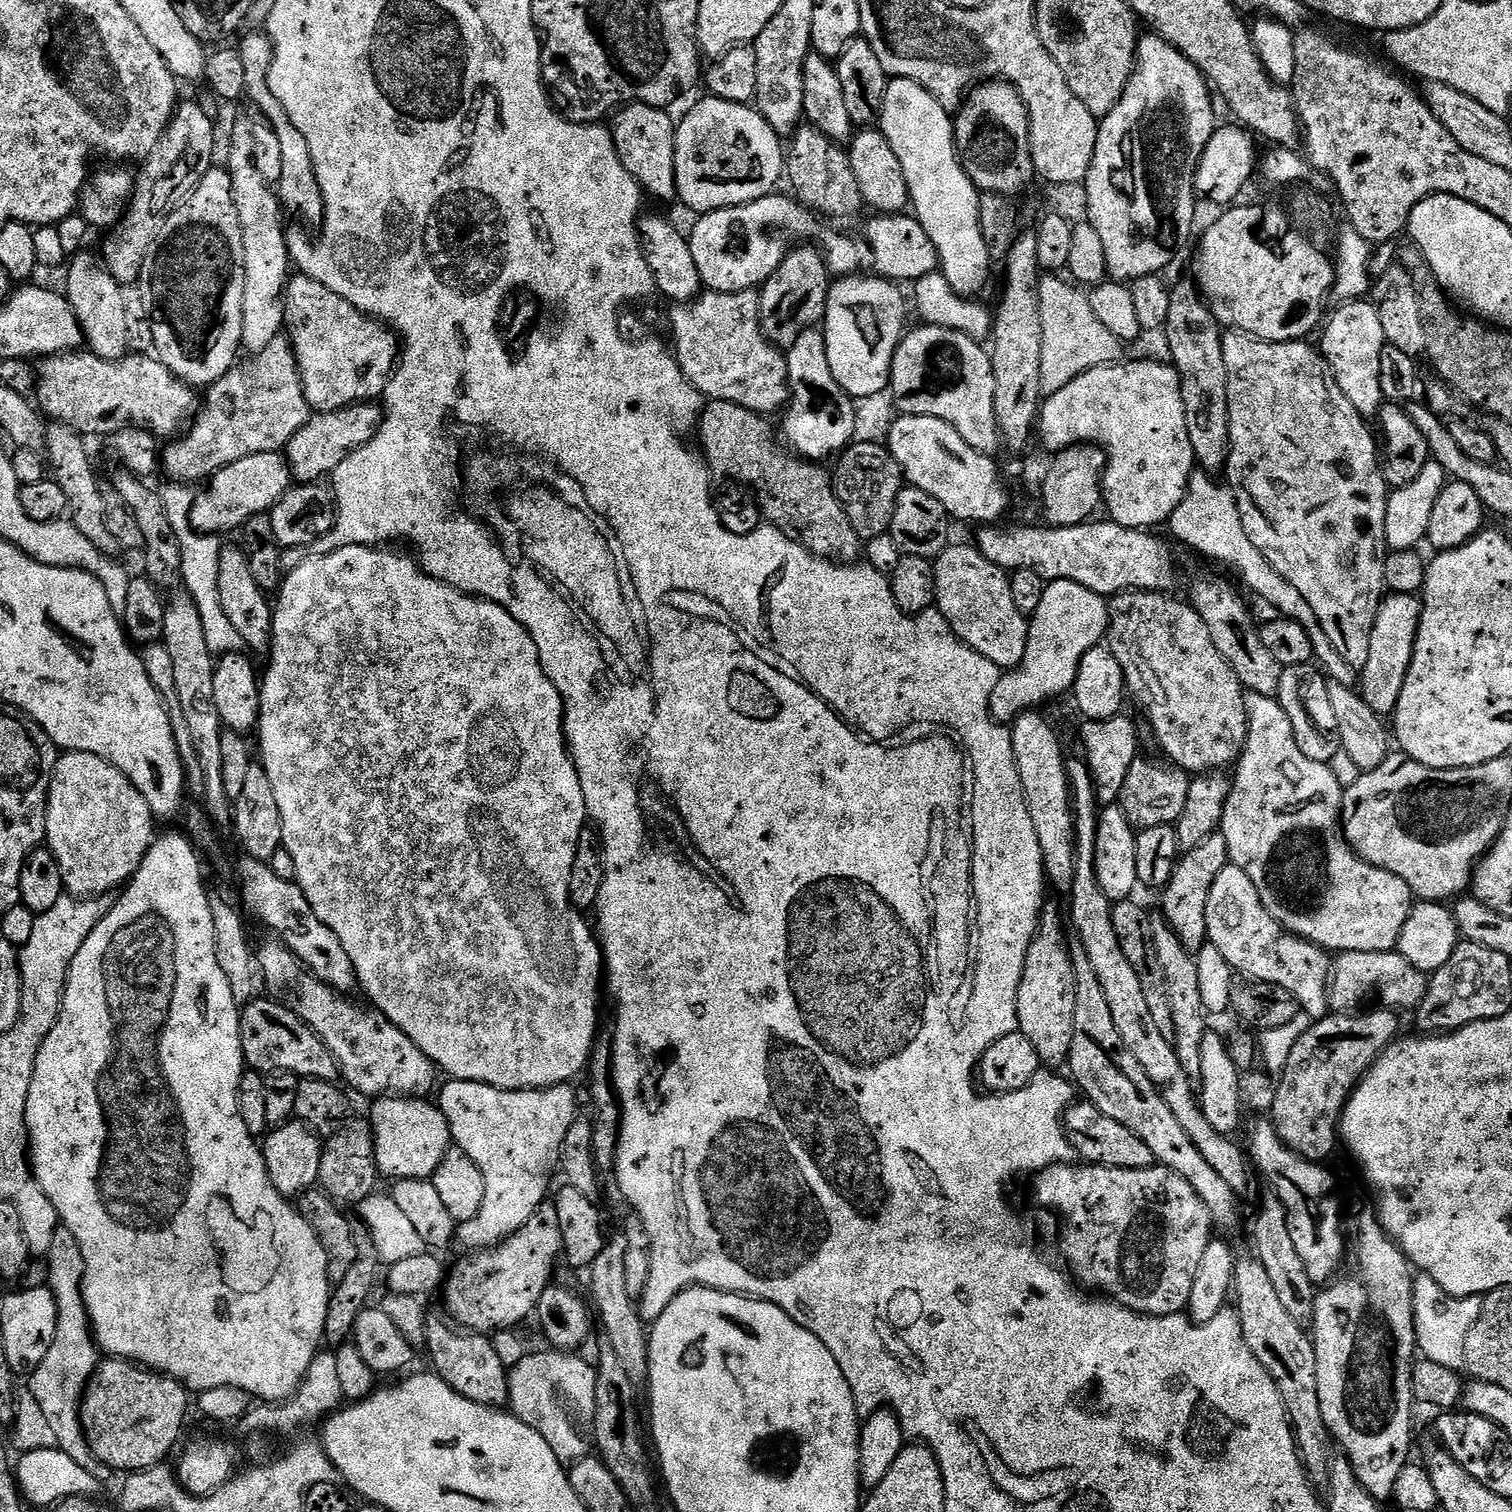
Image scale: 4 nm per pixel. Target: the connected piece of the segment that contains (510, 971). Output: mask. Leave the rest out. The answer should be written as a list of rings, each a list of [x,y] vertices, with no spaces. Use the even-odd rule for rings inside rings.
[[[355,544],[336,548],[333,552],[321,556],[305,555],[304,559],[295,565],[296,569],[293,572],[291,569],[285,575],[278,593],[280,601],[275,601],[274,604],[270,653],[272,665],[269,666],[268,673],[263,673],[260,684],[261,712],[258,733],[260,732],[260,752],[264,755],[262,763],[274,786],[278,814],[282,814],[283,848],[288,851],[290,858],[294,858],[295,883],[299,884],[300,889],[306,894],[314,914],[335,934],[338,942],[342,942],[342,950],[346,950],[356,971],[359,987],[364,987],[365,994],[372,999],[369,1000],[371,1007],[382,1013],[391,1024],[398,1026],[398,1030],[406,1033],[414,1042],[414,1046],[418,1046],[422,1054],[429,1056],[441,1073],[449,1072],[447,1075],[453,1080],[482,1082],[511,1092],[520,1092],[524,1088],[553,1088],[555,1084],[575,1081],[575,1076],[583,1068],[585,1071],[589,1067],[592,1049],[598,1040],[596,1011],[600,1008],[600,992],[602,996],[604,953],[593,925],[584,921],[585,913],[579,908],[573,908],[570,898],[570,874],[574,870],[574,854],[578,850],[580,835],[585,830],[589,815],[582,782],[568,749],[568,737],[564,728],[564,700],[542,666],[534,638],[505,608],[480,596],[459,592],[454,586],[425,572],[413,557],[412,561],[410,557],[392,551],[396,550],[388,546]]]

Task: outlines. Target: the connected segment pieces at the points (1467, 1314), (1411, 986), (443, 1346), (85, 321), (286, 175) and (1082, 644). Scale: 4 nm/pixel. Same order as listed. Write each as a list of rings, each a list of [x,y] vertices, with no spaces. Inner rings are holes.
[[[1420,1274],[1412,1281],[1414,1298],[1414,1320],[1416,1326],[1416,1346],[1419,1355],[1430,1362],[1450,1366],[1457,1370],[1464,1368],[1466,1358],[1466,1338],[1474,1330],[1474,1322],[1482,1314],[1483,1299],[1478,1296],[1455,1296],[1446,1294],[1434,1278]]]
[[[1398,950],[1390,952],[1346,952],[1335,957],[1330,973],[1328,1002],[1336,1014],[1352,1014],[1360,1000],[1376,995],[1385,1008],[1415,1010],[1428,992],[1429,977],[1418,966],[1410,966]]]
[[[429,1319],[426,1330],[426,1353],[432,1358],[435,1375],[441,1376],[462,1398],[487,1408],[503,1409],[509,1403],[509,1369],[487,1335],[461,1330],[447,1319]],[[445,1320],[445,1321],[444,1321]],[[448,1324],[449,1325],[448,1325]],[[452,1327],[452,1328],[451,1328]]]
[[[80,252],[67,265],[68,268],[68,289],[66,295],[70,306],[74,310],[81,327],[86,333],[87,347],[97,356],[103,360],[123,360],[125,356],[129,355],[129,344],[133,331],[133,321],[128,321],[128,300],[124,297],[126,292],[125,285],[121,284],[119,280],[113,276],[112,271],[108,269],[107,264],[99,255],[96,256],[92,252]]]
[[[267,31],[252,32],[241,44],[238,44],[238,51],[242,58],[242,66],[246,69],[247,99],[249,101],[252,99],[251,107],[263,114],[270,122],[274,134],[278,134],[278,147],[282,150],[282,174],[278,185],[281,205],[289,213],[297,212],[305,220],[303,221],[305,225],[319,225],[324,214],[324,199],[318,186],[314,162],[310,158],[310,146],[306,143],[305,136],[298,131],[298,126],[290,122],[290,114],[286,114],[282,102],[278,102],[274,90],[270,90],[268,75],[276,53],[272,39],[269,38]]]
[[[1053,580],[1045,585],[1040,606],[1029,619],[1026,654],[1016,668],[1005,671],[1001,675],[998,686],[994,686],[994,694],[990,694],[992,719],[1005,726],[1011,725],[1023,712],[1031,712],[1037,707],[1040,696],[1044,700],[1052,700],[1055,696],[1067,695],[1077,677],[1078,666],[1088,650],[1101,643],[1108,630],[1108,604],[1105,597],[1094,594],[1084,586],[1069,580]]]

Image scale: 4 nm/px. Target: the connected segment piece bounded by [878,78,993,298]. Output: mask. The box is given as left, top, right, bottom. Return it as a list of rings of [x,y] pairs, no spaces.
[[[892,78],[885,90],[885,104],[882,106],[878,128],[884,133],[886,142],[890,142],[894,154],[898,154],[898,162],[902,162],[911,211],[926,230],[930,242],[934,242],[939,271],[944,273],[950,286],[960,296],[979,297],[979,292],[988,284],[988,264],[993,263],[993,258],[988,249],[988,239],[984,237],[980,211],[982,193],[968,177],[968,172],[961,163],[960,153],[956,149],[956,129],[949,109],[942,107],[939,100],[918,82]]]

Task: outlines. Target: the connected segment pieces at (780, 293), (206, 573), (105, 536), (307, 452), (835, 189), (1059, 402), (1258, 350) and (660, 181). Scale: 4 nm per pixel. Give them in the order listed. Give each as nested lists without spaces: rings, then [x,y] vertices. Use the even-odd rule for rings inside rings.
[[[801,246],[793,248],[786,259],[770,274],[770,278],[764,281],[759,289],[760,293],[760,324],[769,340],[781,349],[787,350],[794,342],[798,342],[798,336],[817,327],[824,319],[824,311],[828,305],[828,289],[830,287],[830,269],[823,251],[820,252],[816,246]]]
[[[175,506],[169,507],[168,517],[174,526],[176,536],[180,542],[180,571],[184,576],[184,584],[187,593],[192,597],[202,614],[202,626],[206,626],[206,642],[210,642],[210,650],[214,654],[238,652],[245,647],[244,639],[230,626],[230,618],[222,608],[220,595],[218,594],[218,562],[220,561],[221,541],[216,536],[206,536],[195,532],[188,520],[187,511],[179,512]]]
[[[52,422],[48,424],[48,438],[46,441],[46,458],[50,463],[50,468],[54,471],[54,479],[58,482],[58,486],[62,486],[62,490],[66,493],[68,499],[68,510],[70,513],[70,522],[78,530],[82,530],[82,534],[86,534],[86,538],[90,538],[90,542],[94,542],[94,546],[98,546],[98,550],[102,550],[107,556],[116,558],[121,555],[122,549],[118,538],[114,538],[114,534],[110,534],[110,525],[106,523],[106,492],[100,489],[100,480],[96,477],[96,468],[92,465],[92,460],[88,457],[88,448],[85,437],[76,429],[71,428],[69,424],[61,424]]]
[[[376,402],[351,404],[333,412],[313,414],[306,426],[302,426],[302,430],[290,438],[286,449],[293,477],[301,484],[320,482],[331,477],[336,468],[342,466],[350,454],[354,454],[354,450],[366,446],[366,442],[378,434],[383,421],[383,407]]]
[[[801,126],[792,133],[790,143],[786,148],[786,180],[796,187],[795,199],[821,217],[829,216],[832,220],[848,220],[865,211],[862,190],[858,178],[854,178],[854,166],[850,166],[847,151],[837,141],[822,134],[822,130]]]
[[[1126,360],[1114,364],[1104,364],[1100,368],[1086,370],[1081,376],[1074,378],[1074,382],[1062,386],[1062,390],[1051,393],[1041,403],[1038,413],[1038,440],[1040,436],[1041,442],[1049,448],[1049,453],[1052,454],[1063,452],[1064,449],[1078,444],[1095,444],[1103,448],[1106,453],[1106,463],[1102,481],[1102,504],[1105,509],[1108,507],[1107,515],[1115,520],[1117,524],[1121,524],[1127,528],[1152,530],[1155,529],[1155,524],[1163,525],[1172,517],[1174,510],[1178,510],[1178,502],[1182,502],[1182,498],[1188,489],[1190,478],[1193,472],[1197,471],[1198,465],[1194,447],[1191,446],[1190,434],[1187,433],[1186,410],[1183,409],[1180,376],[1176,372],[1176,369],[1168,362],[1159,364],[1156,360]]]
[[[1228,330],[1223,333],[1224,350],[1226,366],[1229,370],[1229,442],[1231,448],[1229,450],[1228,463],[1226,465],[1227,483],[1236,494],[1238,502],[1238,510],[1242,514],[1242,526],[1246,530],[1246,534],[1250,538],[1250,542],[1254,542],[1254,546],[1258,546],[1258,550],[1262,550],[1262,554],[1266,558],[1266,562],[1270,562],[1270,566],[1274,566],[1274,570],[1278,574],[1282,574],[1282,578],[1286,578],[1286,582],[1290,582],[1290,586],[1295,586],[1302,595],[1305,596],[1306,602],[1310,602],[1310,606],[1314,609],[1314,615],[1318,617],[1318,622],[1322,622],[1322,630],[1326,630],[1330,642],[1334,642],[1334,650],[1338,650],[1338,654],[1342,654],[1342,658],[1346,658],[1346,662],[1356,671],[1357,674],[1363,672],[1366,662],[1370,662],[1370,634],[1374,634],[1374,622],[1378,618],[1378,610],[1380,603],[1384,601],[1386,589],[1384,586],[1384,563],[1390,555],[1390,549],[1386,542],[1386,506],[1388,505],[1389,486],[1384,480],[1384,470],[1382,467],[1382,456],[1378,451],[1378,440],[1368,429],[1369,421],[1358,414],[1358,410],[1354,410],[1354,405],[1350,403],[1350,398],[1346,398],[1346,394],[1342,394],[1342,390],[1338,390],[1338,382],[1334,378],[1334,374],[1330,370],[1330,366],[1326,362],[1326,358],[1315,347],[1312,348],[1308,342],[1298,340],[1287,340],[1284,344],[1273,344],[1271,340],[1261,340],[1258,336],[1253,336],[1251,332],[1242,332],[1239,330]]]
[[[626,104],[615,113],[610,124],[612,141],[618,158],[645,193],[660,200],[677,199],[676,192],[676,126],[677,121],[668,117],[662,108],[649,104]]]

